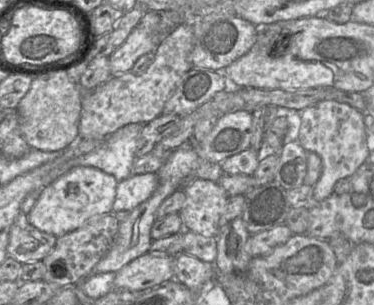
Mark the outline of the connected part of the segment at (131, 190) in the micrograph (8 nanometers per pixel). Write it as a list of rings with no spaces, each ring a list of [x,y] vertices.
[[[156,173],[131,175],[118,181],[113,212],[131,211],[146,201],[157,189],[158,182]]]

